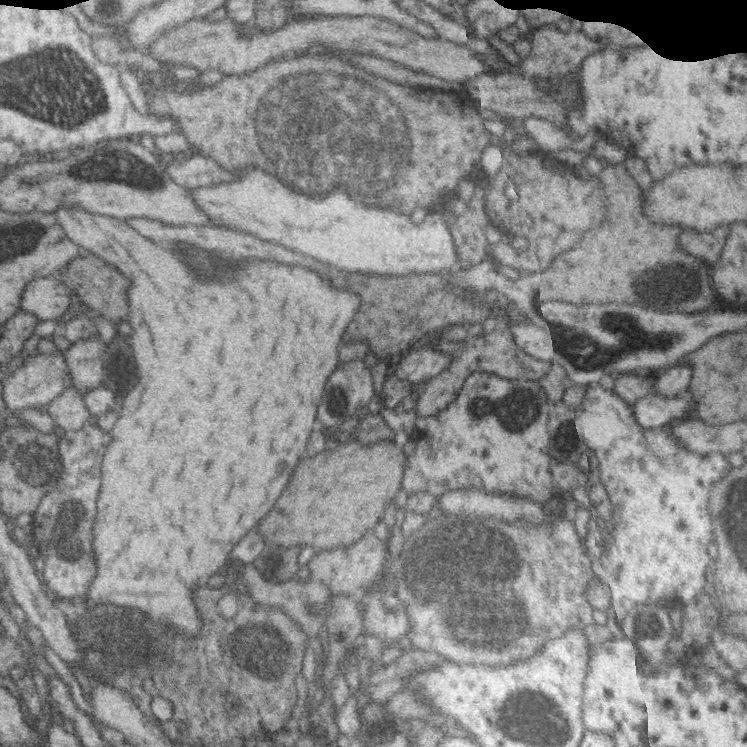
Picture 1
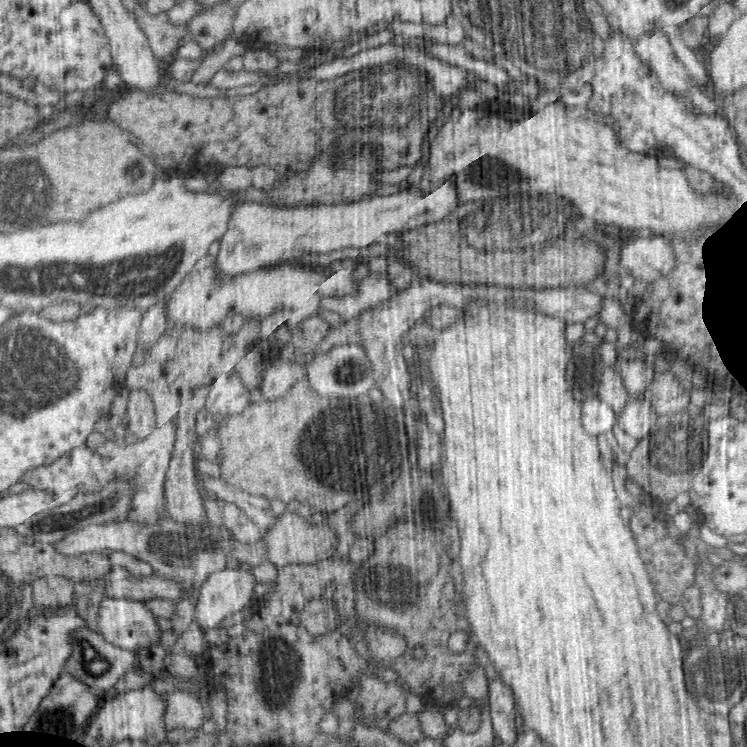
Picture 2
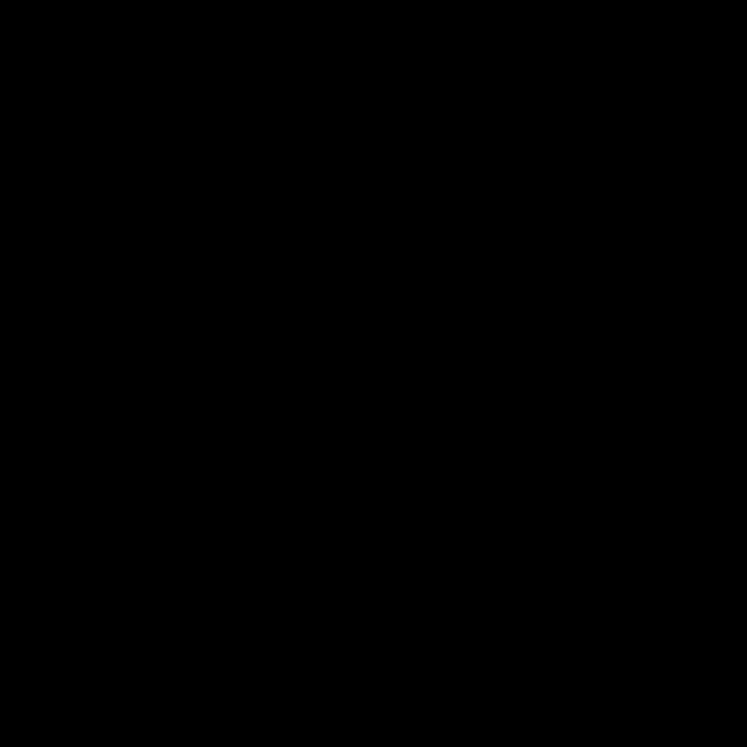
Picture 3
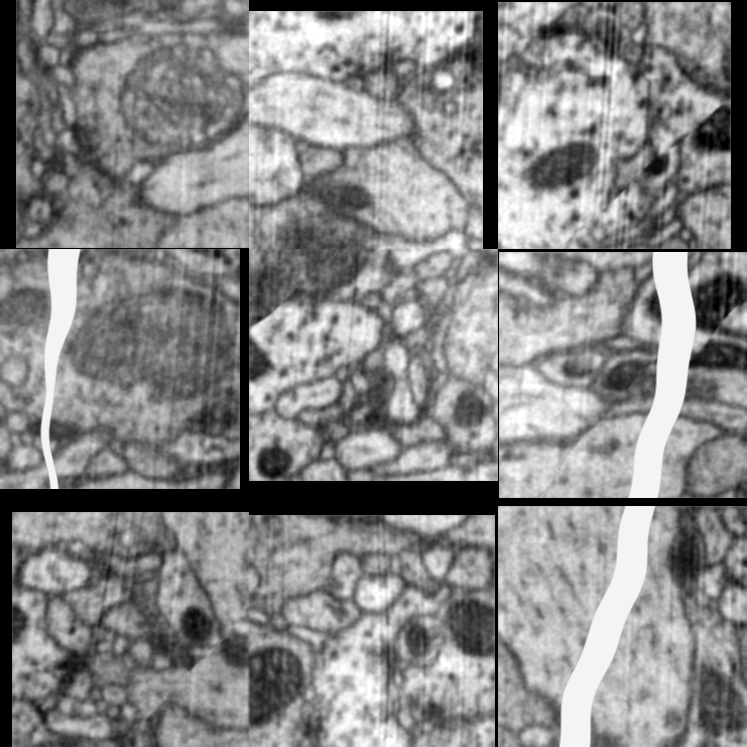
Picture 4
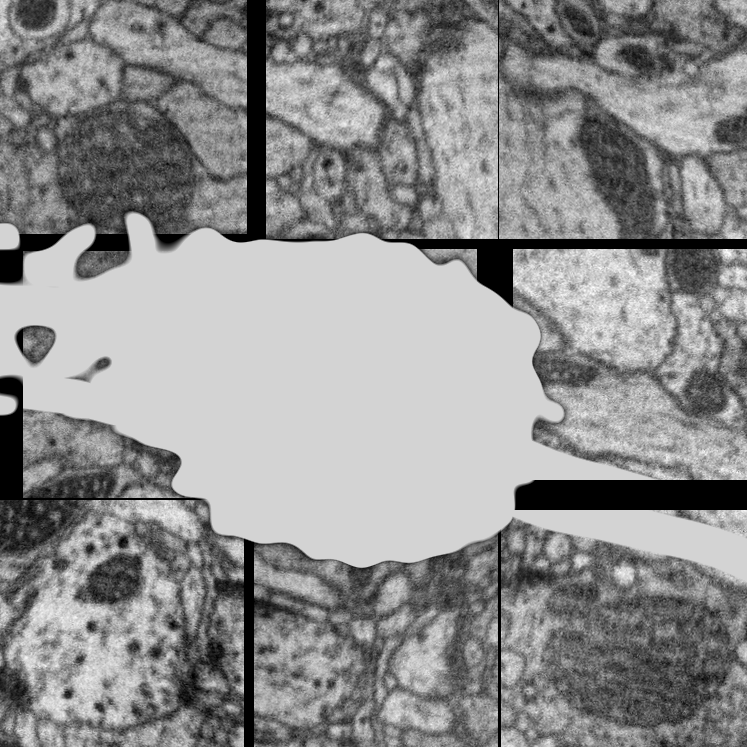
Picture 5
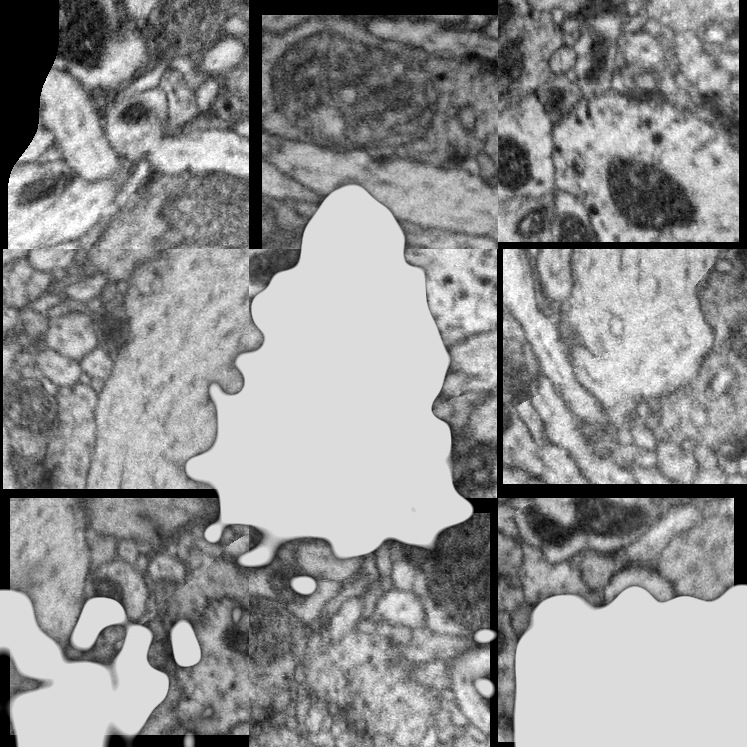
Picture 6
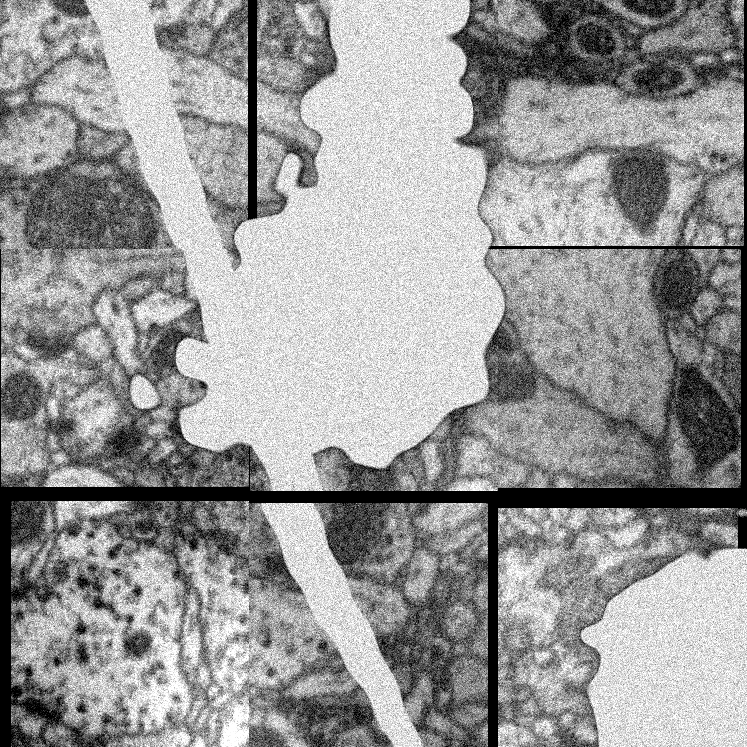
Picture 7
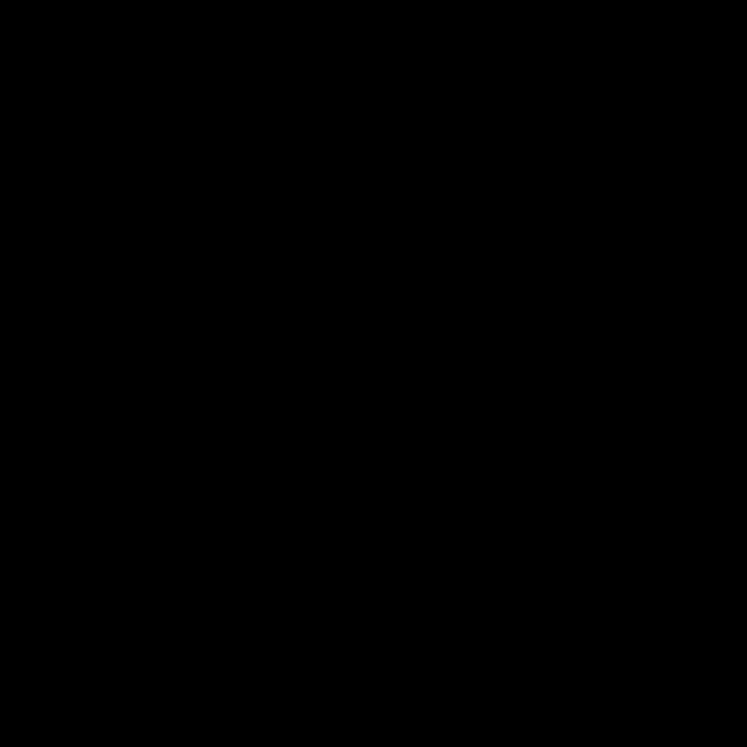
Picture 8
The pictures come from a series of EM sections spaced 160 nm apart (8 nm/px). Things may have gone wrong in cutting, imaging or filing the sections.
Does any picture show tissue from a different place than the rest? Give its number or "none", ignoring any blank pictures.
none

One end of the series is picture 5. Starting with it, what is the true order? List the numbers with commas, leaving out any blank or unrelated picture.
5, 7, 4, 1, 6, 2

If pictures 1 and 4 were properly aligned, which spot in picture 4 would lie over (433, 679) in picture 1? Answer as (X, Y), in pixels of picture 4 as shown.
(329, 328)

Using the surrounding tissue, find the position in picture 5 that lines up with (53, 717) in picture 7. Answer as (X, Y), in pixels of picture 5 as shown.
(19, 718)

